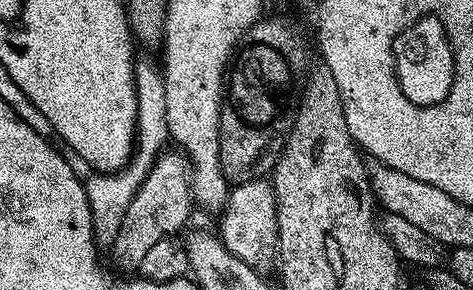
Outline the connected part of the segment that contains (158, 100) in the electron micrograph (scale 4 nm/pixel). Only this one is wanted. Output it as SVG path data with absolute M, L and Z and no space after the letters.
M138 58L136 60L134 69L133 69L133 84L135 85L135 89L137 90L137 129L135 132L135 146L133 149L132 155L129 156L128 163L125 164L124 167L120 167L117 171L107 171L104 173L93 173L90 174L90 179L87 179L87 190L89 192L89 207L93 211L93 239L98 245L98 248L101 249L109 249L112 248L113 242L115 241L115 237L119 234L119 225L123 225L123 217L127 213L127 209L131 205L131 201L135 197L135 193L139 188L141 188L141 183L147 177L147 173L153 167L153 162L163 154L166 150L167 144L170 142L169 130L167 129L167 89L165 88L165 76L163 74L162 68L160 66L157 67L152 63L149 59L141 59Z

